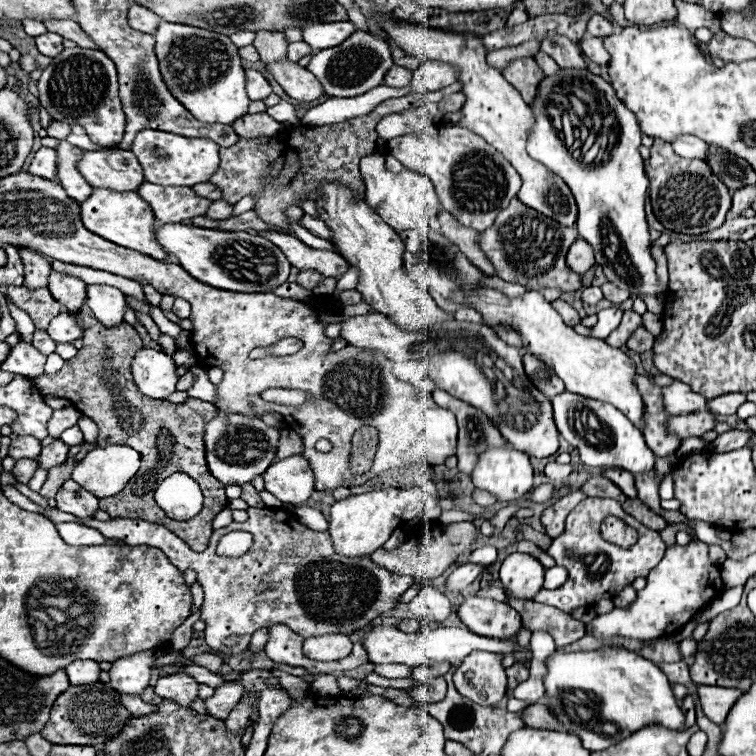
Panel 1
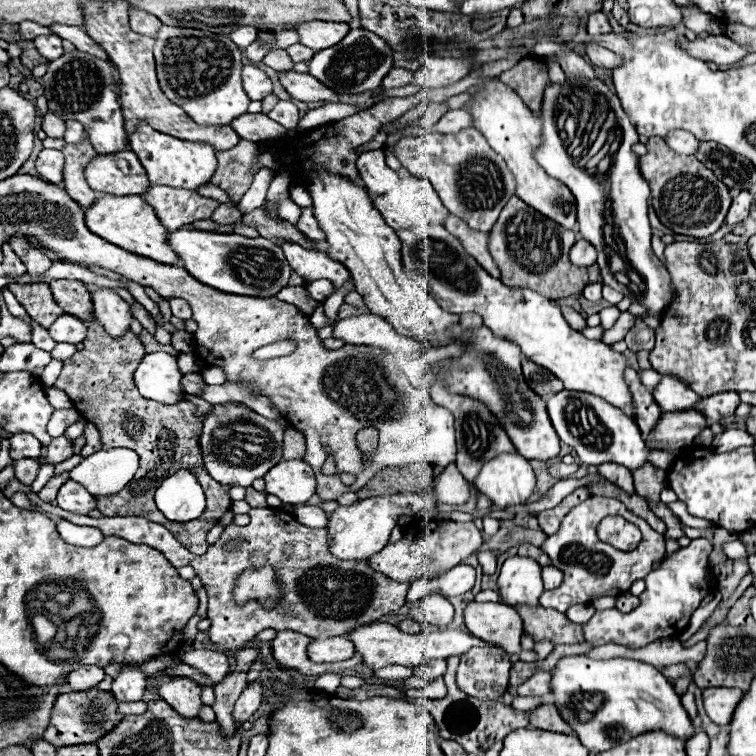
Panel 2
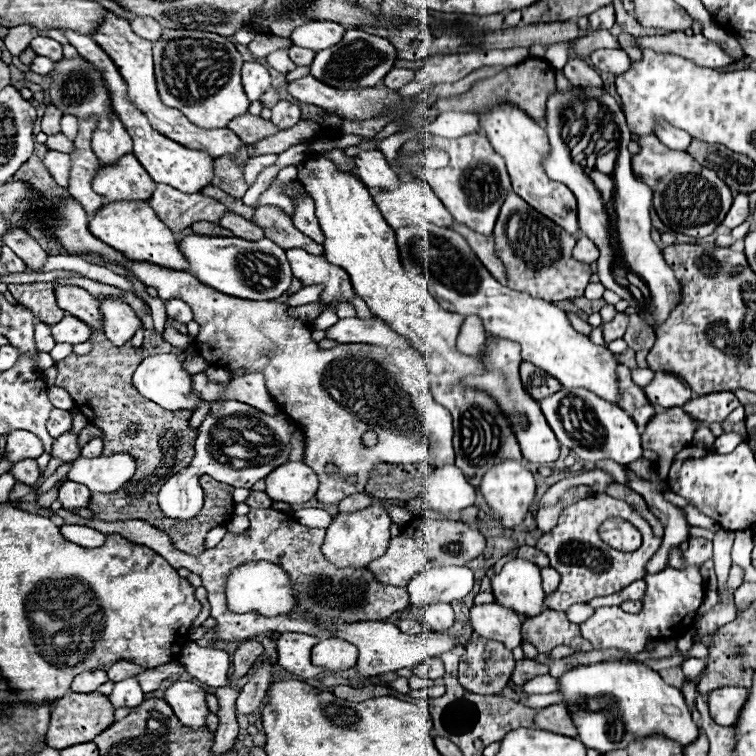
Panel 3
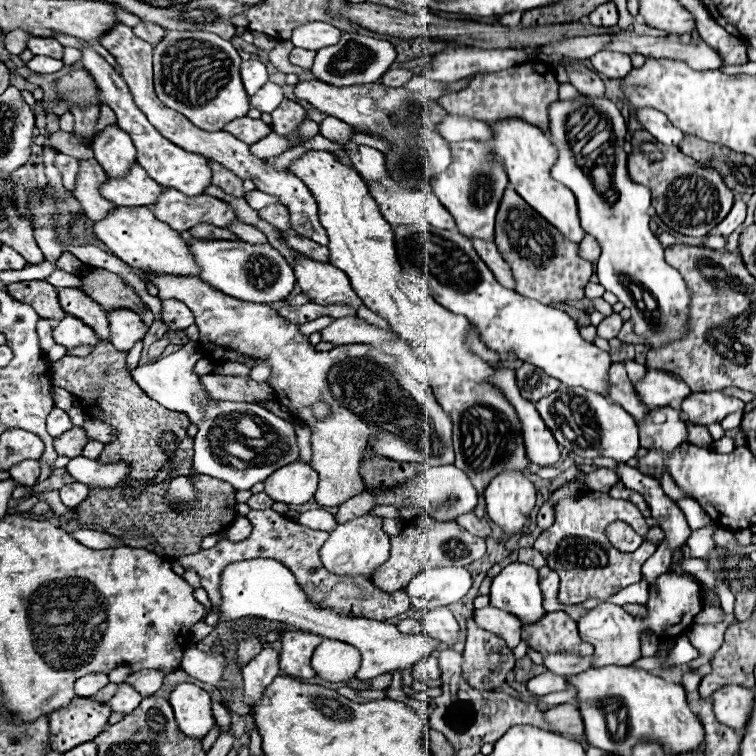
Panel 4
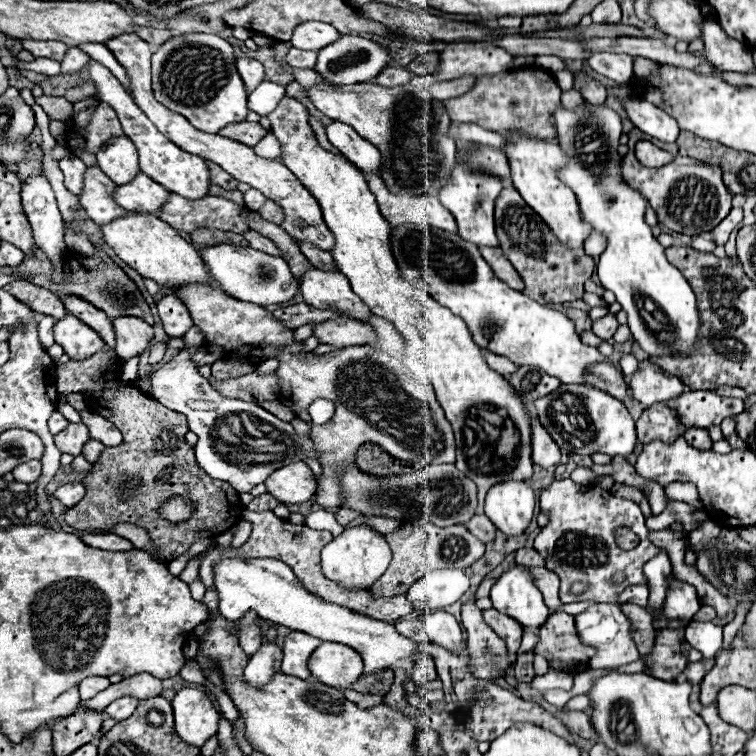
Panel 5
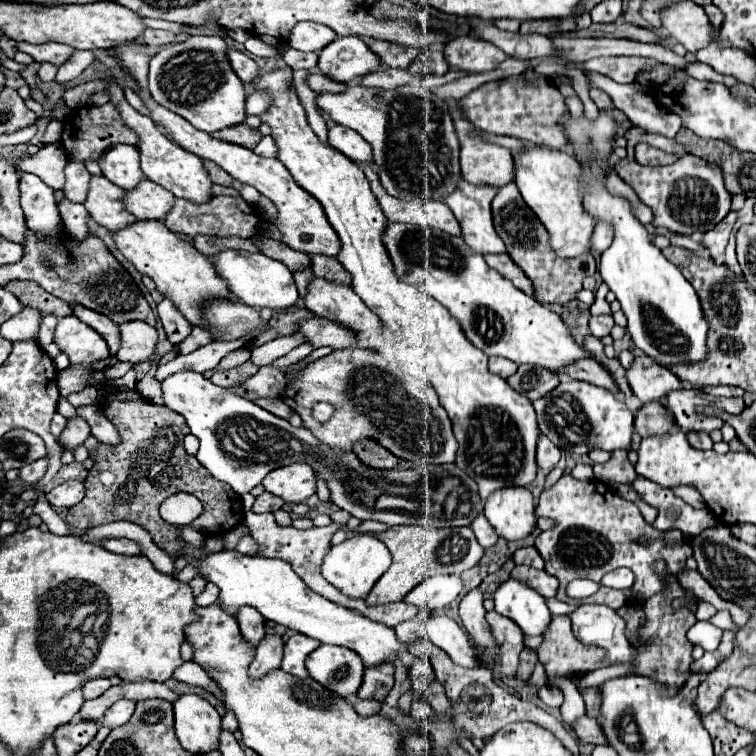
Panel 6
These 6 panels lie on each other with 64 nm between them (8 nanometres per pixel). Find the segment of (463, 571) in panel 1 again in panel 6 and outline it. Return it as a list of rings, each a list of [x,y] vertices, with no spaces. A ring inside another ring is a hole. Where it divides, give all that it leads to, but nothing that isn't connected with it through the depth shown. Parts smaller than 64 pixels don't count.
[[[436,574],[412,588],[404,600],[408,604],[414,604],[416,608],[438,610],[450,606],[458,598],[462,588],[464,582],[458,574]]]

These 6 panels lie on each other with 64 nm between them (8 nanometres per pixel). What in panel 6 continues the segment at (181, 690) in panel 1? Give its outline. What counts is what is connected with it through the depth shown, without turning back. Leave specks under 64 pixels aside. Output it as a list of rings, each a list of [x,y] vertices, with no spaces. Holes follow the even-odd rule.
[[[182,694],[174,702],[176,736],[180,744],[194,752],[204,754],[218,748],[218,736],[222,730],[220,714],[210,702],[198,694]]]

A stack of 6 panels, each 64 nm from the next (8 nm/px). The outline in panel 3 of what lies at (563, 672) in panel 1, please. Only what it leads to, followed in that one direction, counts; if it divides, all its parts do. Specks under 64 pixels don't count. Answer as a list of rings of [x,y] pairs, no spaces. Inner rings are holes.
[[[596,662],[574,666],[558,678],[558,692],[566,704],[580,740],[586,748],[610,752],[626,748],[642,736],[666,736],[682,746],[698,738],[698,726],[682,698],[682,692],[666,684],[658,672],[642,662]]]

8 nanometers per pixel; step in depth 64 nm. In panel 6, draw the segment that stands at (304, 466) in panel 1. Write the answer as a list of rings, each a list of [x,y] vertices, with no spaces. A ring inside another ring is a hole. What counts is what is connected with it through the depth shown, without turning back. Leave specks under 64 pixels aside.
[[[298,462],[270,472],[262,486],[284,502],[304,502],[316,492],[316,478],[310,464]]]

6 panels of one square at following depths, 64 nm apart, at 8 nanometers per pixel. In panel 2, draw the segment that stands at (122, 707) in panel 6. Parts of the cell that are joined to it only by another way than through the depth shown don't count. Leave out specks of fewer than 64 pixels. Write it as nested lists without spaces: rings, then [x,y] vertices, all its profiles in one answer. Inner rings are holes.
[[[130,662],[124,664],[118,676],[112,682],[112,692],[118,702],[136,702],[142,700],[146,692],[146,674],[140,670],[142,664]]]

